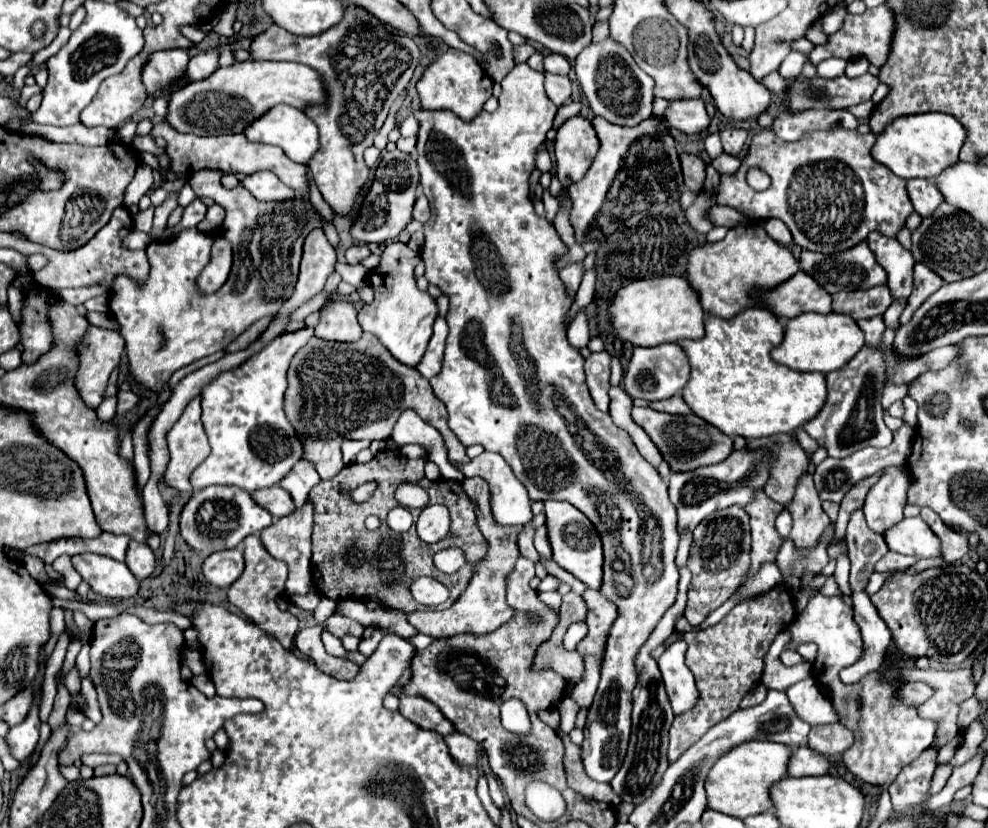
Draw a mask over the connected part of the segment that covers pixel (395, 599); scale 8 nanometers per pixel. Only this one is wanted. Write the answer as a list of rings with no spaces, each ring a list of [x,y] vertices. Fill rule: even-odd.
[[[383,449],[373,457],[373,477],[377,479],[379,485],[377,485],[375,493],[367,499],[367,503],[355,503],[351,499],[351,493],[343,493],[341,489],[331,487],[331,481],[321,481],[319,485],[315,485],[311,489],[309,501],[315,505],[311,563],[313,563],[315,583],[321,585],[321,587],[317,587],[317,591],[329,599],[351,597],[351,599],[375,601],[383,607],[411,613],[411,611],[419,611],[425,607],[421,607],[413,599],[409,587],[417,577],[429,575],[433,579],[441,581],[443,585],[447,585],[447,589],[451,591],[449,599],[443,603],[443,609],[447,609],[459,599],[459,595],[469,585],[469,581],[475,573],[475,565],[479,561],[483,561],[483,557],[487,553],[487,541],[477,527],[473,503],[465,495],[461,483],[457,489],[457,481],[447,481],[447,479],[429,481],[423,473],[425,463],[421,459],[415,461],[415,459],[407,459],[403,455],[401,457],[395,457],[395,455],[401,455],[401,453],[397,453],[393,449]],[[401,481],[411,481],[411,483],[421,485],[431,497],[429,503],[441,503],[449,509],[451,533],[443,541],[439,541],[435,545],[427,545],[417,537],[415,527],[411,527],[407,533],[395,533],[393,529],[389,529],[389,525],[385,523],[385,517],[387,517],[389,509],[397,507],[393,493]],[[457,493],[459,493],[459,511],[457,511]],[[367,515],[377,515],[381,519],[379,531],[367,531],[367,527],[365,527]],[[451,545],[457,545],[465,551],[467,565],[465,565],[465,569],[459,569],[453,575],[445,575],[433,565],[433,555]]]

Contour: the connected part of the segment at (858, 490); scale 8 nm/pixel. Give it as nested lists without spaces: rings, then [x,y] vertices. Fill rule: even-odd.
[[[881,473],[873,475],[871,479],[869,479],[869,477],[863,479],[861,485],[853,487],[853,489],[843,497],[843,501],[841,501],[841,511],[839,511],[839,519],[837,519],[837,527],[835,527],[835,539],[831,541],[831,545],[833,545],[839,537],[845,537],[845,529],[847,529],[847,523],[849,523],[849,515],[851,515],[855,509],[861,507],[861,503],[865,501],[867,489],[869,489],[871,485],[875,485],[875,481],[879,481],[879,477],[881,477]]]

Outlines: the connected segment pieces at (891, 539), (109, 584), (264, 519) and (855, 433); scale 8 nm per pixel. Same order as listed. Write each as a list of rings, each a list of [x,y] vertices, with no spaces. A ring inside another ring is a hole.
[[[921,517],[903,519],[899,525],[885,533],[885,541],[891,551],[901,555],[919,559],[941,557],[941,541]]]
[[[79,553],[73,555],[73,567],[91,585],[91,589],[103,597],[127,599],[139,591],[139,581],[129,573],[127,565],[111,557]]]
[[[211,485],[201,491],[195,491],[193,497],[187,501],[181,513],[181,537],[191,545],[195,551],[223,551],[237,547],[247,535],[259,533],[273,523],[271,513],[263,507],[255,505],[251,493],[231,485]]]
[[[887,327],[877,349],[865,345],[855,355],[855,361],[849,361],[843,369],[837,369],[835,373],[827,373],[827,405],[821,409],[819,417],[815,417],[815,421],[809,421],[803,429],[809,433],[809,437],[813,437],[819,443],[819,447],[827,449],[829,457],[843,459],[859,451],[861,447],[885,447],[887,443],[891,443],[893,433],[883,423],[881,395],[887,383],[885,353],[891,349],[893,337],[895,329]]]

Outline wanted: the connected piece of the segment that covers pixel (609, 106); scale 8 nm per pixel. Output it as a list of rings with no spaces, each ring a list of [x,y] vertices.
[[[607,37],[599,43],[587,45],[575,59],[575,73],[583,87],[583,93],[595,111],[595,115],[605,117],[615,125],[639,125],[641,121],[651,117],[651,101],[653,101],[653,81],[639,65],[633,61],[631,53]]]

